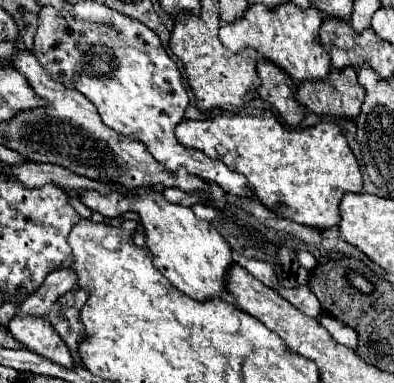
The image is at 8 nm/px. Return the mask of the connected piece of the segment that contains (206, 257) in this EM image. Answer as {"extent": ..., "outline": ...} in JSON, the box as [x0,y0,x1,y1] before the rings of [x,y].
{"extent":[80,187,234,301],"outline":[[[116,187],[112,195],[96,195],[96,191],[88,191],[88,195],[82,195],[80,199],[86,207],[102,213],[104,217],[118,217],[126,211],[136,211],[144,225],[146,245],[154,255],[154,265],[174,287],[178,287],[192,299],[206,301],[228,293],[228,273],[234,265],[232,247],[210,221],[196,219],[192,209],[168,203],[160,193],[140,191],[132,195],[132,191],[120,187]]]}

